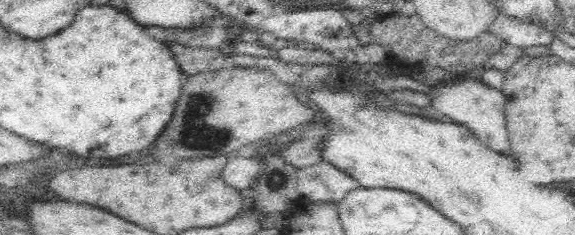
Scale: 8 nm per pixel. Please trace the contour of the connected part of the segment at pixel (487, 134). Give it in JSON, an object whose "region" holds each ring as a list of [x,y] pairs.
{"region":[[[455,79],[449,83],[441,83],[429,89],[431,96],[429,110],[445,120],[456,124],[466,125],[483,145],[497,151],[509,154],[509,140],[507,137],[505,117],[505,96],[502,90],[491,88],[483,84],[481,79]]]}

